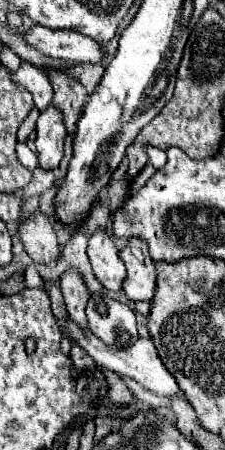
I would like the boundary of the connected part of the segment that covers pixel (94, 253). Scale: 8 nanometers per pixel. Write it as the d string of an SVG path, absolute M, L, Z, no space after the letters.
M97 229L91 235L87 255L91 259L95 277L109 291L121 291L121 283L125 279L125 265L117 253L119 251L107 231Z

